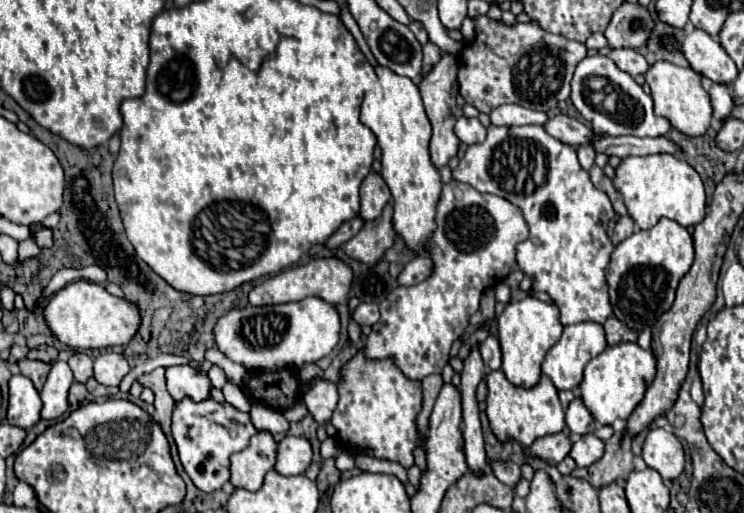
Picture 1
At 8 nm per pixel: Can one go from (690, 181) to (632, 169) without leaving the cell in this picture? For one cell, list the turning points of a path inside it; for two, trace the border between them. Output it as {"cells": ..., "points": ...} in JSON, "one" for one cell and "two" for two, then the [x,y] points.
{"cells":"one","points":[[659,187]]}

